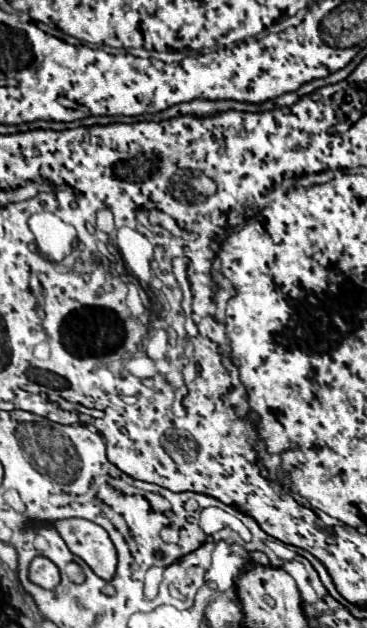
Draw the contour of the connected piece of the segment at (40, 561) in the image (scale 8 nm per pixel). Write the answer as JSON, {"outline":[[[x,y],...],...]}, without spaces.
{"outline":[[[37,556],[33,562],[31,562],[31,570],[29,570],[29,578],[31,582],[35,582],[37,586],[41,588],[55,588],[61,580],[61,574],[59,574],[59,568],[47,560],[45,556]]]}

